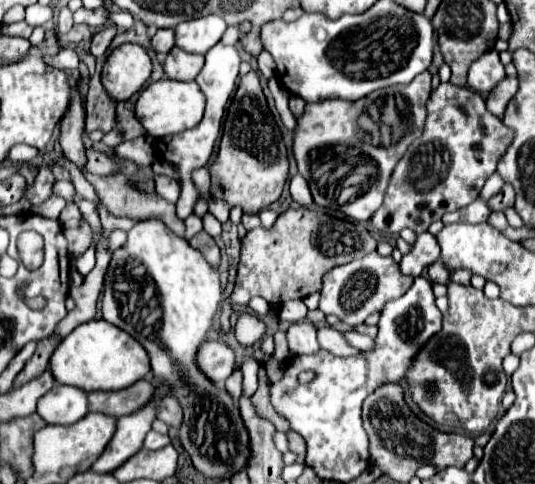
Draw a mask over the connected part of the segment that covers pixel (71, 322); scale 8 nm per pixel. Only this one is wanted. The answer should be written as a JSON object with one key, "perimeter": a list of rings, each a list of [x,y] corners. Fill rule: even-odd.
{"perimeter":[[[106,239],[100,241],[98,255],[96,255],[96,267],[84,277],[84,283],[70,291],[70,297],[76,301],[76,307],[72,311],[68,311],[68,315],[58,323],[54,333],[68,335],[80,323],[86,323],[86,321],[94,319],[94,315],[96,315],[96,301],[98,301],[100,291],[102,291],[104,273],[106,273],[108,263],[110,263],[110,255],[106,253],[106,243],[108,243]]]}

